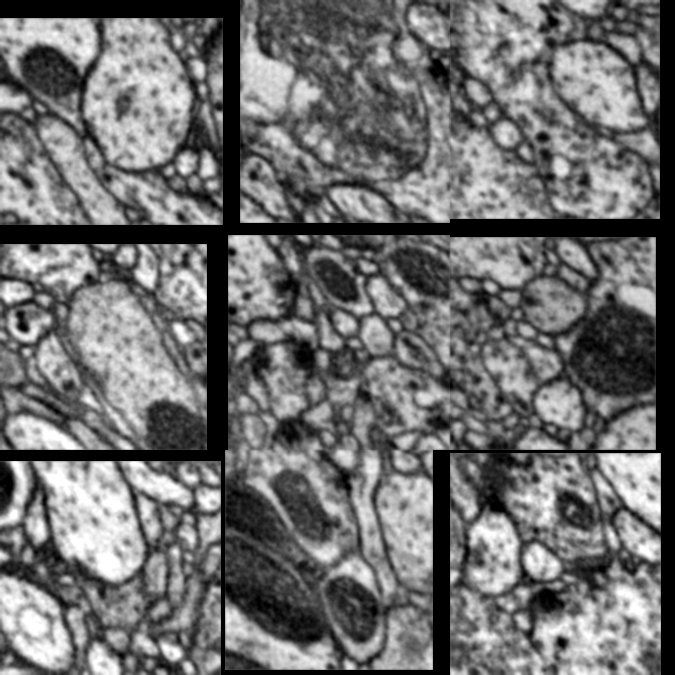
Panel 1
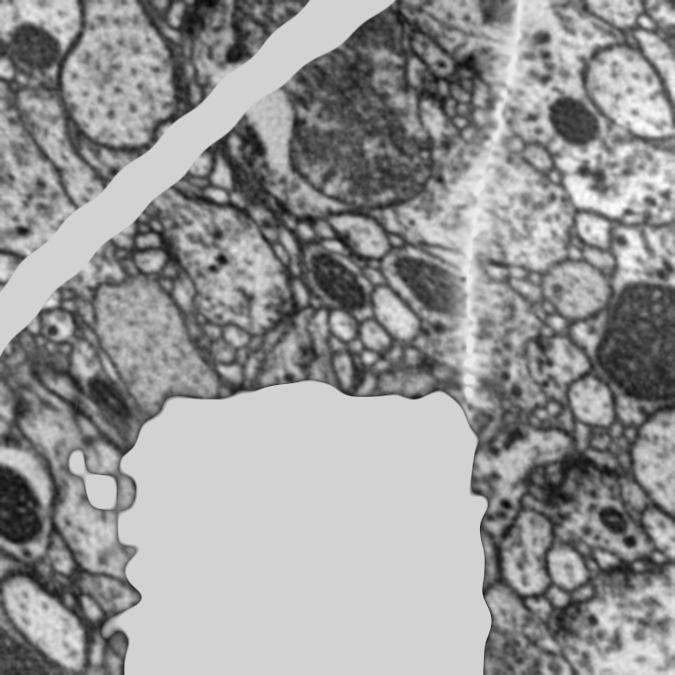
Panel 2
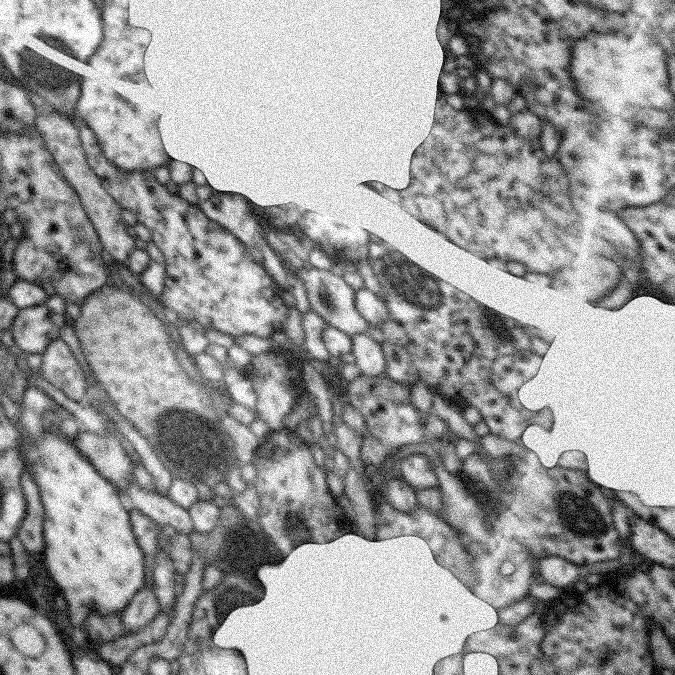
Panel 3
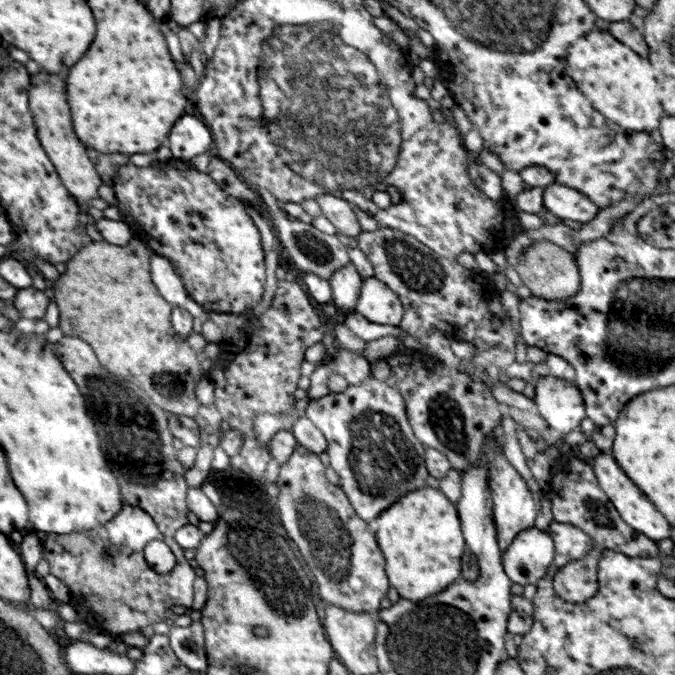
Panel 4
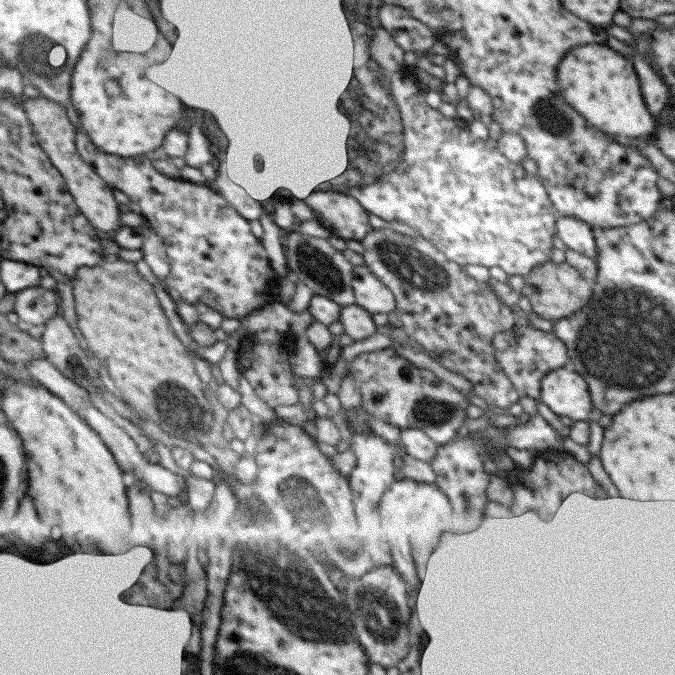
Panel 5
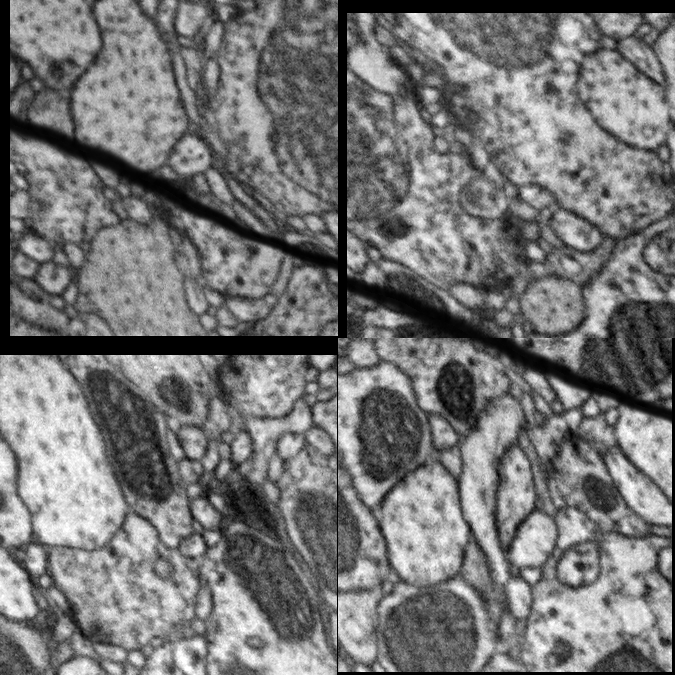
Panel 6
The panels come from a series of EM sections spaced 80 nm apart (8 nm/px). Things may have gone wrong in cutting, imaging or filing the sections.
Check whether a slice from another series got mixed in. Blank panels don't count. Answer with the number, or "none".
none

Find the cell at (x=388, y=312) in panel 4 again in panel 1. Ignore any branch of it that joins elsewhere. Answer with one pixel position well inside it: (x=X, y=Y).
(x=388, y=303)

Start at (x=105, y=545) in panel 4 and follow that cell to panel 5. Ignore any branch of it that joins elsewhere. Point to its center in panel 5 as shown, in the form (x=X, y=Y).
(x=145, y=592)

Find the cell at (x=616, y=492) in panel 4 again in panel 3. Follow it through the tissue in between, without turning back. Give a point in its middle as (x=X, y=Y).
(x=650, y=541)

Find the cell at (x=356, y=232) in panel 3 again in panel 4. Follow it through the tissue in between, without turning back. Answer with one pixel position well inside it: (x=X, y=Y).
(x=339, y=212)

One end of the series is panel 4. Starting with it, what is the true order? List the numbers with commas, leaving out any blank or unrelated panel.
4, 6, 2, 5, 1, 3

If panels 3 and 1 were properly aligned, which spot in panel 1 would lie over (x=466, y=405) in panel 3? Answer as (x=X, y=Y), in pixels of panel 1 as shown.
(x=458, y=389)

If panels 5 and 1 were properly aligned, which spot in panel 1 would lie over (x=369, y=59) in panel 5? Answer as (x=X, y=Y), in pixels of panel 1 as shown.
(x=395, y=57)

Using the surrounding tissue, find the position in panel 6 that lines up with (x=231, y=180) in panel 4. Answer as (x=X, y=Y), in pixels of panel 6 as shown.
(x=233, y=195)

